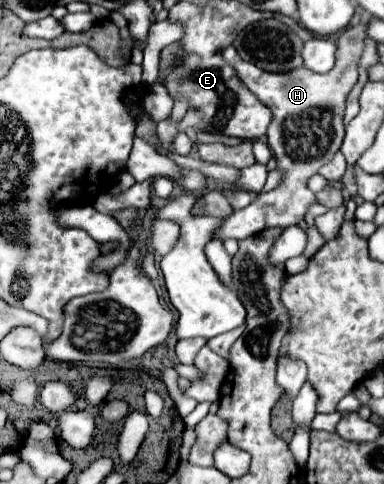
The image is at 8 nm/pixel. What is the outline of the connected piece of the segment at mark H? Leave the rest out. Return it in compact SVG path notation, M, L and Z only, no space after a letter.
M366 20L358 26L348 28L344 34L338 36L338 52L336 52L336 66L326 74L314 74L308 68L296 68L288 74L268 74L258 66L238 60L232 64L240 82L256 94L256 98L272 110L272 122L268 128L268 146L278 162L278 170L284 174L278 188L272 192L260 194L250 206L244 210L236 210L224 226L216 232L216 238L226 240L242 240L260 230L272 226L292 226L304 218L304 210L316 202L314 192L308 190L310 174L318 172L324 164L328 164L334 154L340 150L344 140L344 102L348 92L354 88L358 80L358 60L362 56L366 38Z

